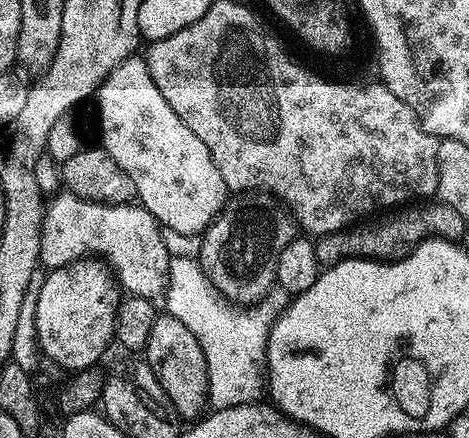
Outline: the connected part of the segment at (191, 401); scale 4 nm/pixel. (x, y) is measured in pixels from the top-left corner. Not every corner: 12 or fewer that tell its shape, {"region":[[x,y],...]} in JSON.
{"region":[[160,314],[142,356],[176,413],[195,421],[209,403],[202,346]]}

